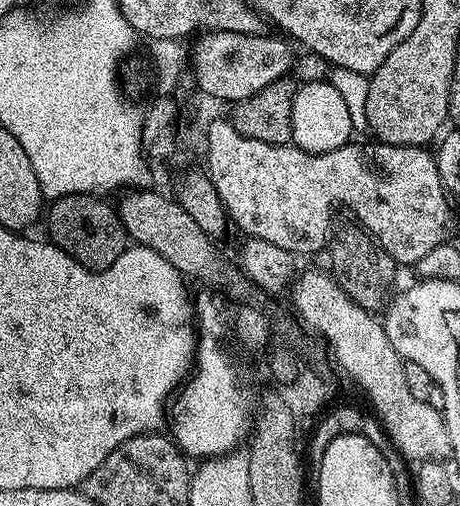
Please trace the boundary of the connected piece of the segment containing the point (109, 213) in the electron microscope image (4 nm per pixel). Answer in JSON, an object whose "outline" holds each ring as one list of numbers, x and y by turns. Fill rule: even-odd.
{"outline":[[73,193,52,201,47,208,48,239,71,258,75,258,75,262,91,269,92,272,107,270,115,262,115,258,119,258,119,254,125,252,130,243,116,207,100,198,97,194]]}

